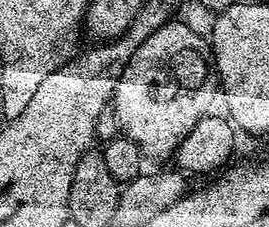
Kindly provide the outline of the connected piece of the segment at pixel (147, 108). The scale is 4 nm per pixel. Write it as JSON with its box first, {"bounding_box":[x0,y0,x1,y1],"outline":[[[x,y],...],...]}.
{"bounding_box":[112,19,218,160],"outline":[[[171,19],[154,31],[134,52],[131,62],[135,66],[138,64],[138,71],[129,70],[119,78],[112,102],[119,132],[134,142],[147,160],[171,158],[183,142],[184,136],[192,131],[192,127],[202,117],[209,114],[209,107],[213,105],[214,95],[216,97],[218,91],[212,80],[209,60],[202,53],[204,47],[206,48],[205,42],[202,43],[199,35],[190,26]]]}

